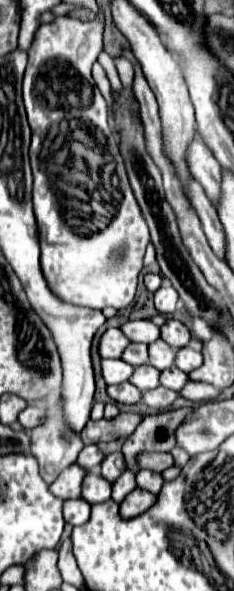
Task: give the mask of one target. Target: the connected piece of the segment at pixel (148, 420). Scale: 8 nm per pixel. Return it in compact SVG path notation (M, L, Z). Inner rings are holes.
M175 408L159 412L155 416L145 416L143 422L137 426L137 430L123 444L127 468L137 472L135 458L141 452L167 452L167 448L173 448L177 444L175 430L181 426L181 422L191 410L193 408Z

